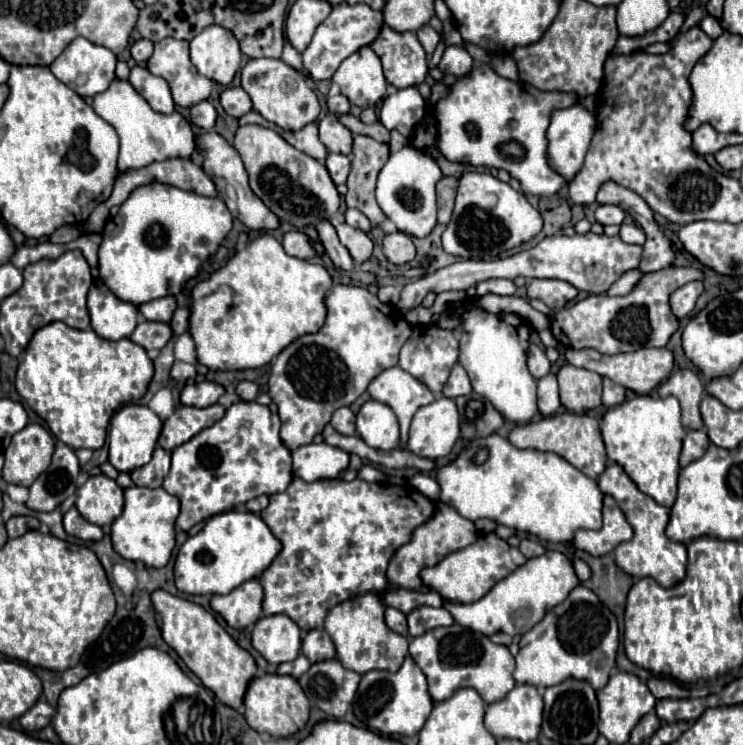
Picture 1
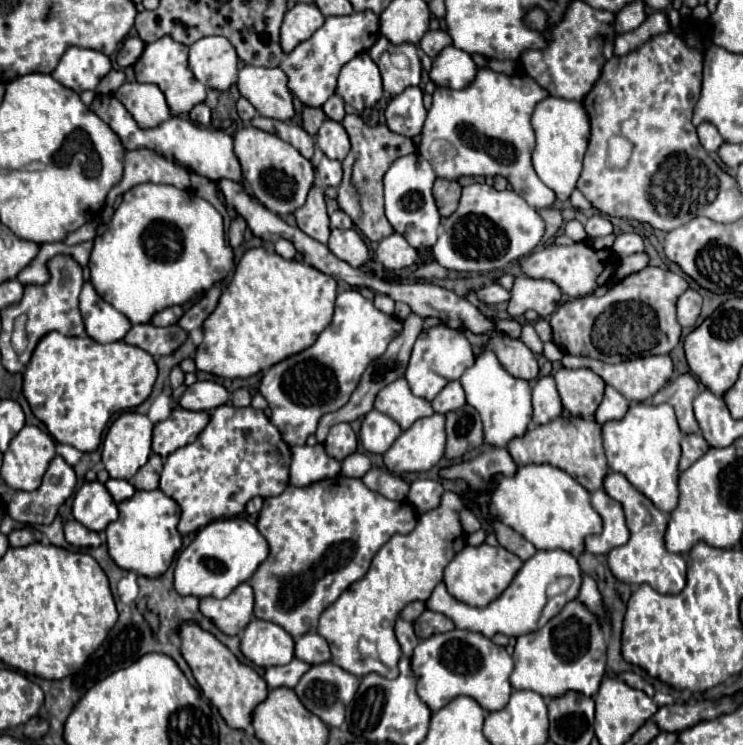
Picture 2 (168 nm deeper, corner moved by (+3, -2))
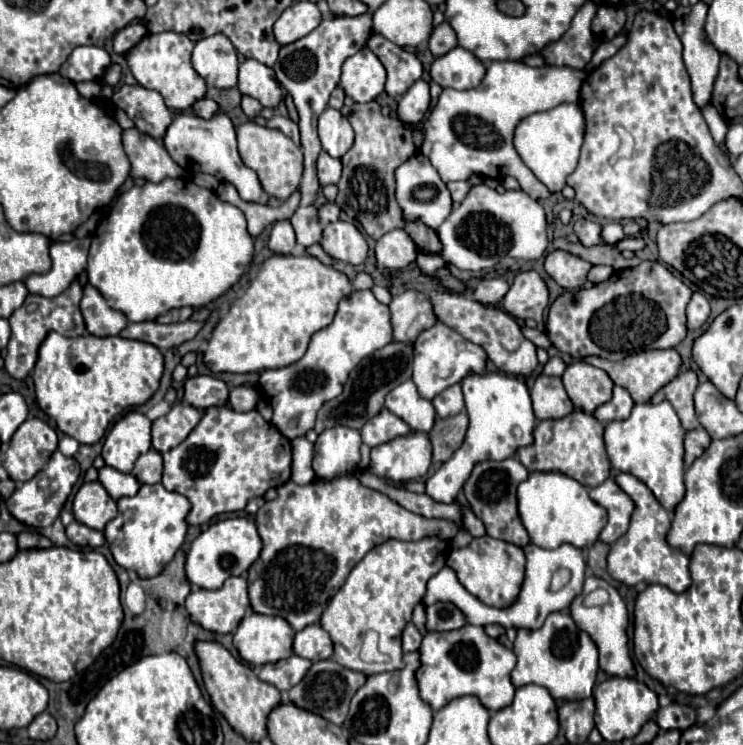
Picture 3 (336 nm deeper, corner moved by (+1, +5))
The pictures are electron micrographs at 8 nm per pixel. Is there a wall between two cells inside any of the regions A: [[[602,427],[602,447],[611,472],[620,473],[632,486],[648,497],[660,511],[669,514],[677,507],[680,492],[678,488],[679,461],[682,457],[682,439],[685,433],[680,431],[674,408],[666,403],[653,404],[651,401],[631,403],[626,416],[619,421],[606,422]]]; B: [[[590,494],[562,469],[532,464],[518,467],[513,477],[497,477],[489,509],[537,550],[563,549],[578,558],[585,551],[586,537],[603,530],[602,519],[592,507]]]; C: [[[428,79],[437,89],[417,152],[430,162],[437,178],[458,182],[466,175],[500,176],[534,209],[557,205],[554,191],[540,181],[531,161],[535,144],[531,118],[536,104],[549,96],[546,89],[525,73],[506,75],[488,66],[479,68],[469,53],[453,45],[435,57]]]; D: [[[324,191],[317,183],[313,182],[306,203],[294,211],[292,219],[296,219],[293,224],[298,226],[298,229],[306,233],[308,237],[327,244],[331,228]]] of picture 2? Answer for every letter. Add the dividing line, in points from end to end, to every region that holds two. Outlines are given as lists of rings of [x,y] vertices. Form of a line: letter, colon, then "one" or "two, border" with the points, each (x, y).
A: one
B: one
C: two, border (479, 68), (474, 74), (473, 80), (464, 88), (437, 87)
D: one

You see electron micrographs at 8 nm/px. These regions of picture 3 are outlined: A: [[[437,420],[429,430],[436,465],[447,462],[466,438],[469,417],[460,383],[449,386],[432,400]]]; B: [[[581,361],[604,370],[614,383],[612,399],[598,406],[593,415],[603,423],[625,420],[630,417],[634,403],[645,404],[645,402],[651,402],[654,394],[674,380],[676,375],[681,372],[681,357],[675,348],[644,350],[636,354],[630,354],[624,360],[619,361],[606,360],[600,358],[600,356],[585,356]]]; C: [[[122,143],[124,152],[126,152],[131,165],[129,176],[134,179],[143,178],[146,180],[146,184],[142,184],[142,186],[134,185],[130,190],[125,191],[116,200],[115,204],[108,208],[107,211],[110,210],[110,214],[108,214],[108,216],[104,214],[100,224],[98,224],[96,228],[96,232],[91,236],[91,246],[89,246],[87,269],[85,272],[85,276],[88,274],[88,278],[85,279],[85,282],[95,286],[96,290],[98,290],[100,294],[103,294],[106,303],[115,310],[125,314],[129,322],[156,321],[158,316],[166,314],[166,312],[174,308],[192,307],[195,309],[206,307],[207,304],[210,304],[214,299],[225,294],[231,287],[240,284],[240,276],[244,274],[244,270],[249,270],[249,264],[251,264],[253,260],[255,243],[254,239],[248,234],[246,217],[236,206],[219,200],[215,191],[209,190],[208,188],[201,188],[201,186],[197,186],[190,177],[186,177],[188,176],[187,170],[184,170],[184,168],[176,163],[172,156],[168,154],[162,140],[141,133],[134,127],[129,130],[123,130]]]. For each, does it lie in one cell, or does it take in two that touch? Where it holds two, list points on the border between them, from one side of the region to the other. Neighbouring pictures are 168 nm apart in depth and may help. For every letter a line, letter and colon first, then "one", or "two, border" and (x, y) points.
A: two, border (464, 410), (462, 409), (446, 417), (437, 417)
B: two, border (614, 385), (621, 385), (635, 402)
C: two, border (186, 177), (166, 177), (162, 181), (157, 182), (146, 181)

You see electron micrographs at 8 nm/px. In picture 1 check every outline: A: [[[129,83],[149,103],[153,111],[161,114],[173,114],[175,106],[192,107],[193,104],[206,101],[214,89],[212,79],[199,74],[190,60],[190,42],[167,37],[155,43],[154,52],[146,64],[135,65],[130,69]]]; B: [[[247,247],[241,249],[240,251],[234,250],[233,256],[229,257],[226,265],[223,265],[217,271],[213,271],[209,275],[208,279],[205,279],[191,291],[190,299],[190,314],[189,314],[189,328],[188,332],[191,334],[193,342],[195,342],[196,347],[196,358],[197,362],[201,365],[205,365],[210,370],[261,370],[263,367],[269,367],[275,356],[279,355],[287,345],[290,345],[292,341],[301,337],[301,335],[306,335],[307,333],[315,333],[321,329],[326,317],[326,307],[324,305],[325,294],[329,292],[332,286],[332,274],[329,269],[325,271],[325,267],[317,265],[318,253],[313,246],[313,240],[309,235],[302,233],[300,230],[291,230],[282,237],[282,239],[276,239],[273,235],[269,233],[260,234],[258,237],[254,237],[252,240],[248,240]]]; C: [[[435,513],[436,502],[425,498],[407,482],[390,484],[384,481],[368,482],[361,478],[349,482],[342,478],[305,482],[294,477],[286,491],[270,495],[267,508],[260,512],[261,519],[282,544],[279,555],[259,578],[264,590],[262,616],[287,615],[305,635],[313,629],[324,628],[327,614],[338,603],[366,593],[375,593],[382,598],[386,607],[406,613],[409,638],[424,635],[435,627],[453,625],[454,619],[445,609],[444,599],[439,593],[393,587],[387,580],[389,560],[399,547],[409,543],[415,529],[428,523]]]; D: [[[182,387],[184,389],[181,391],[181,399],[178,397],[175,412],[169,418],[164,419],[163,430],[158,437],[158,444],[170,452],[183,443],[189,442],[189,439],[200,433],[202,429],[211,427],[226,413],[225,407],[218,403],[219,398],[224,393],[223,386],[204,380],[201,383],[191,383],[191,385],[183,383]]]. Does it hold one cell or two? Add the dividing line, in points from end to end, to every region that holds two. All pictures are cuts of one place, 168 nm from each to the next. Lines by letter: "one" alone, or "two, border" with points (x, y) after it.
A: two, border (145, 64), (150, 72), (159, 75), (168, 84), (172, 100), (176, 104)
B: two, border (281, 239), (281, 244), (288, 254), (298, 258), (314, 260)
C: two, border (443, 607), (423, 604), (411, 609), (406, 614)
D: two, border (178, 403), (198, 407), (217, 403)

